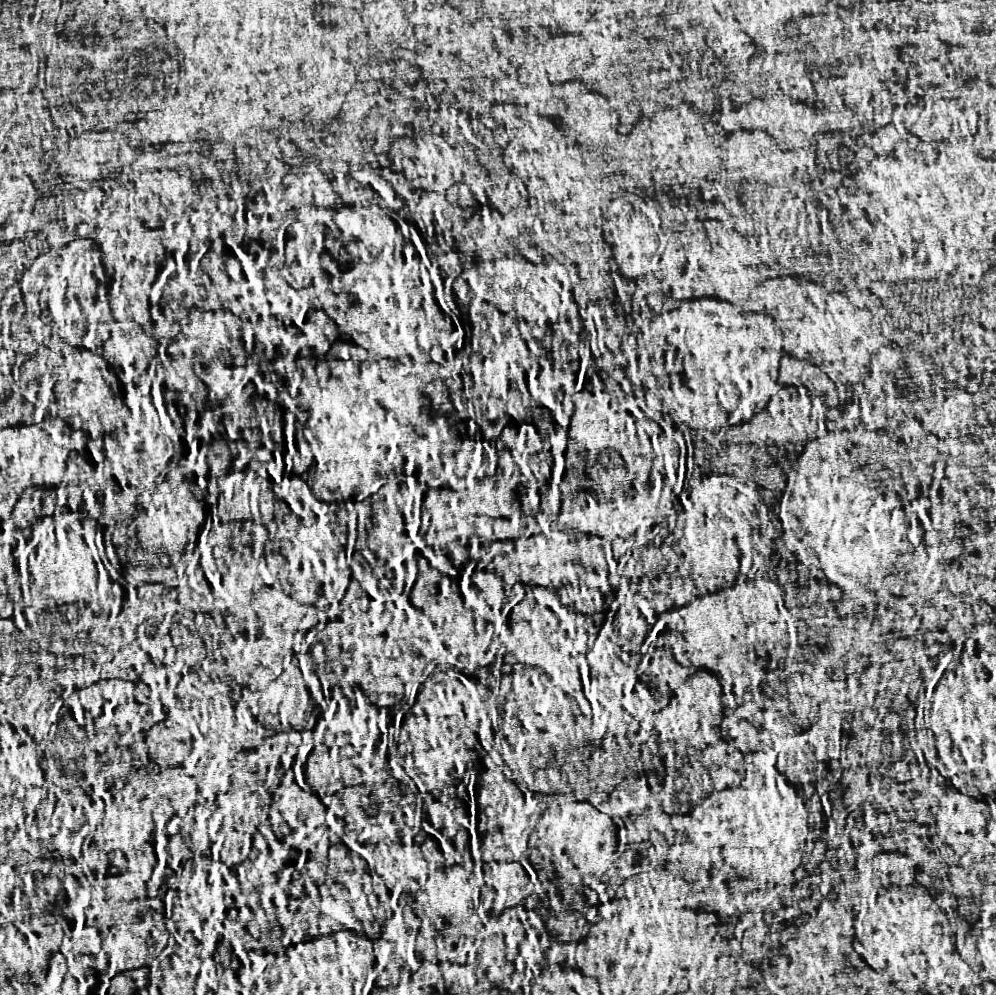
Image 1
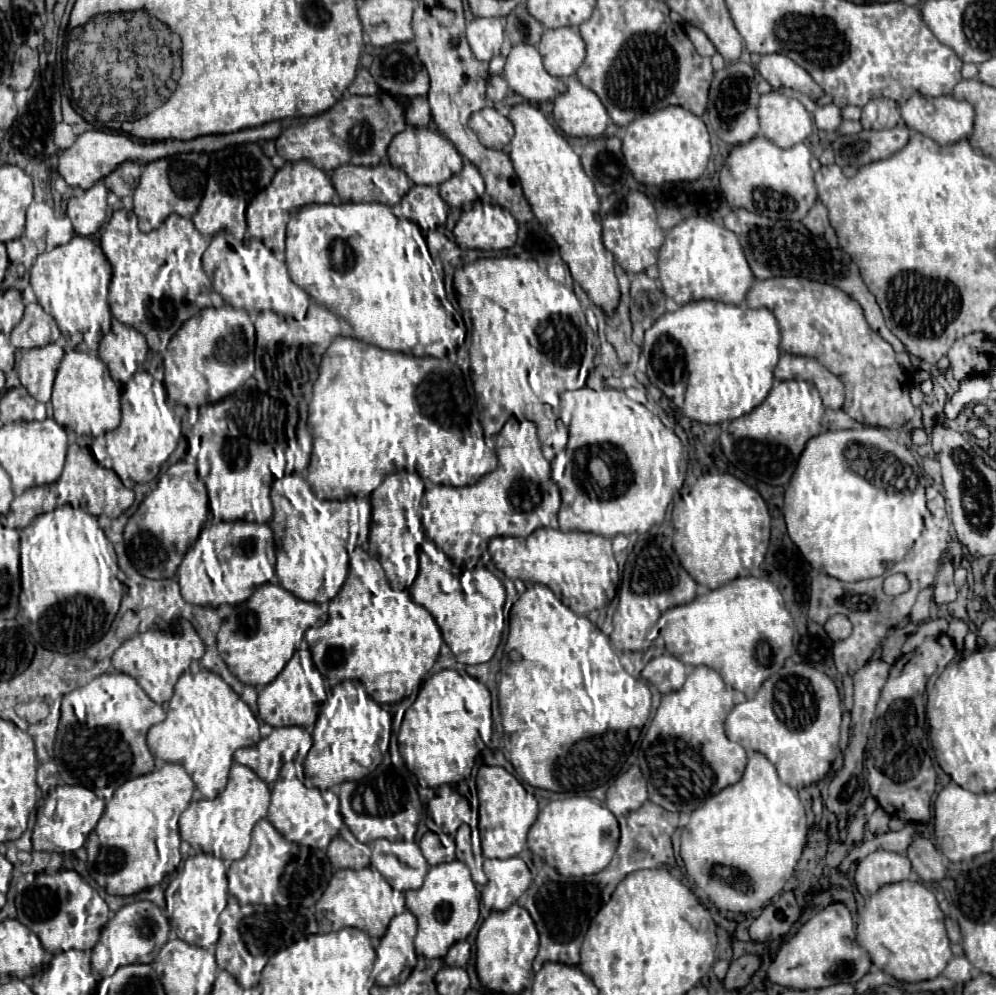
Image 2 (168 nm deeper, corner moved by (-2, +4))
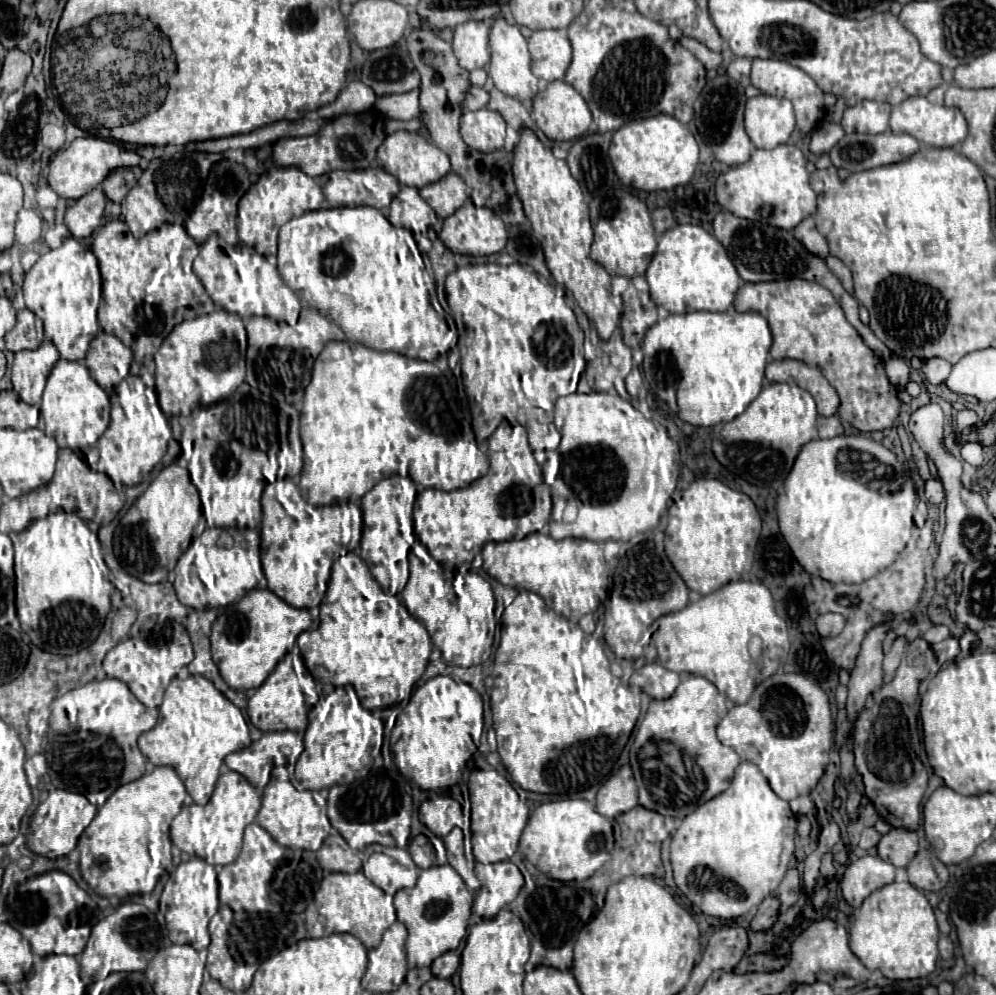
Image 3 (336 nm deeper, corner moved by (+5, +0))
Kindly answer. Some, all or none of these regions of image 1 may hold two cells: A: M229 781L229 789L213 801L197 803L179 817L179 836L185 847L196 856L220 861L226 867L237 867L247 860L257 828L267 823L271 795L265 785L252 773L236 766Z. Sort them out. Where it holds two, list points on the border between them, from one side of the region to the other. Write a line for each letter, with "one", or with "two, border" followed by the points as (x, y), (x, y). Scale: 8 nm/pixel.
A: one

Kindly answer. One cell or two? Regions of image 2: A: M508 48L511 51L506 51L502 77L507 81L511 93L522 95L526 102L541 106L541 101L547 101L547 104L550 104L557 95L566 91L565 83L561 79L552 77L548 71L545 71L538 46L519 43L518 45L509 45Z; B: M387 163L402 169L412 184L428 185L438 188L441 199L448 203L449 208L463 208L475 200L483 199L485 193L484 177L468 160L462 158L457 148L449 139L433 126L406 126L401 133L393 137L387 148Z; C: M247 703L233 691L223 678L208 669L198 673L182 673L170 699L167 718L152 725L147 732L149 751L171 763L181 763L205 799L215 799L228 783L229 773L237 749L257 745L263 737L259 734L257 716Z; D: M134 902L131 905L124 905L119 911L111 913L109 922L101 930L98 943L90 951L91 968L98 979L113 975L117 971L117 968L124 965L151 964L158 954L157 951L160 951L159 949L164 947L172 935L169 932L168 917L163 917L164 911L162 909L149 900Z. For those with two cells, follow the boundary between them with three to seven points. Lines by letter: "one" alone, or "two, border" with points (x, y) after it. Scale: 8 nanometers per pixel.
A: one
B: two, border (465, 159), (462, 167), (438, 187)
C: one
D: one

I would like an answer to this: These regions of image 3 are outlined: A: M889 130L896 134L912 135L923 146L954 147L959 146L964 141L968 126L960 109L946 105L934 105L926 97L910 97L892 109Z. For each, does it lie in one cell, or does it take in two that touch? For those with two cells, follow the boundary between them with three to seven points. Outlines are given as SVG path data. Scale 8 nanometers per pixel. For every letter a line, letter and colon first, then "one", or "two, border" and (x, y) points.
A: one

